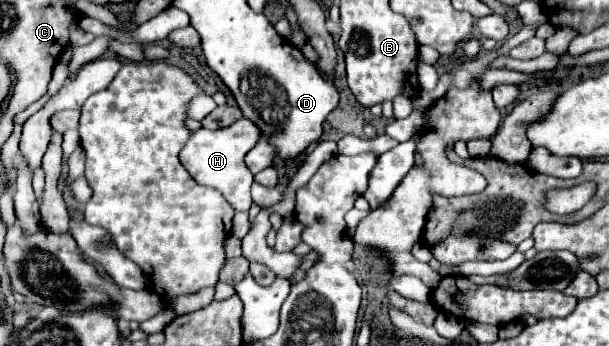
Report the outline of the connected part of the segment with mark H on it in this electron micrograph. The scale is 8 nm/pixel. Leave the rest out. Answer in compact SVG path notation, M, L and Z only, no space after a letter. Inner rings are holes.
M239 119L233 125L217 129L217 131L197 129L197 131L193 131L189 141L181 149L179 159L195 181L199 181L201 185L219 189L235 211L249 211L253 203L251 198L253 175L247 169L243 157L255 147L259 137L261 137L261 131L257 129L255 123L251 123L247 119Z

